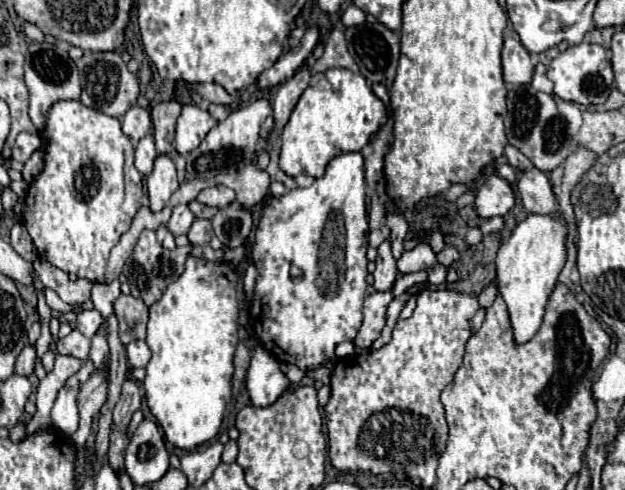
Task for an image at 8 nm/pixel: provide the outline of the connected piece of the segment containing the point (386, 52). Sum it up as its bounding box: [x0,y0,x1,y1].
[346,21,400,87]

